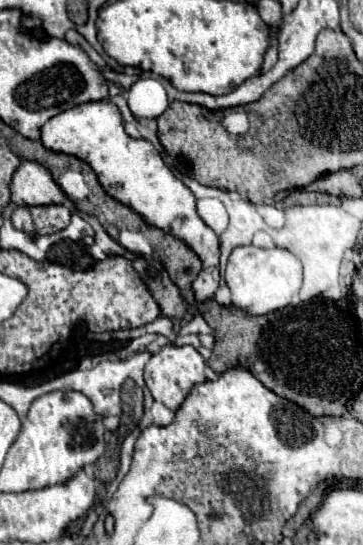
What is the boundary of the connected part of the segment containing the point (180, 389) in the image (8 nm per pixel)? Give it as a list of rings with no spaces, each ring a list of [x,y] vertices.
[[[167,345],[163,347],[159,353],[155,353],[149,363],[145,365],[145,383],[153,395],[155,401],[163,403],[165,407],[169,407],[171,411],[177,411],[179,405],[185,401],[185,397],[189,395],[189,391],[199,385],[205,383],[205,359],[201,357],[201,353],[189,345],[177,347],[177,345]]]

